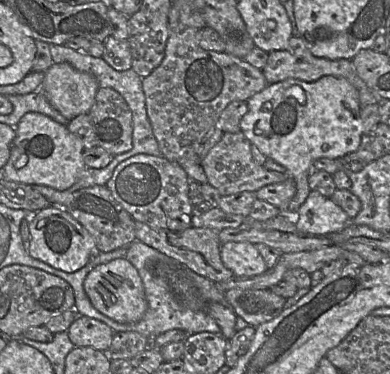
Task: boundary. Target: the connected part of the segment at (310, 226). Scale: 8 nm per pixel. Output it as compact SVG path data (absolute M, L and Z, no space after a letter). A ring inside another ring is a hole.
M311 190L305 202L300 206L297 212L288 210L281 211L290 222L296 225L296 228L306 234L324 235L339 232L346 227L347 221L352 221L347 213L330 198L327 198L317 191Z

